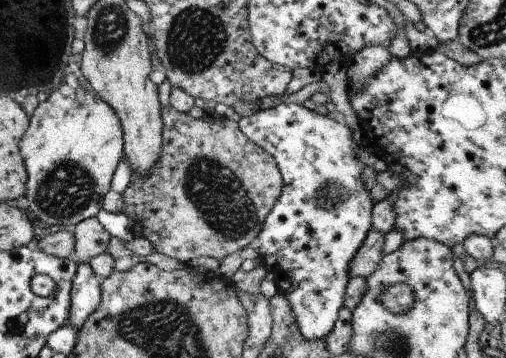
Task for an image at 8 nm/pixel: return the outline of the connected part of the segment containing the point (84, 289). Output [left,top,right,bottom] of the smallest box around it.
[66,262,102,333]

